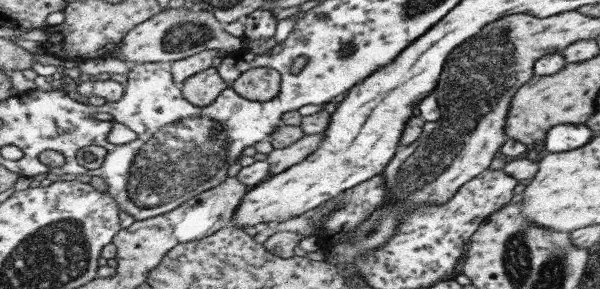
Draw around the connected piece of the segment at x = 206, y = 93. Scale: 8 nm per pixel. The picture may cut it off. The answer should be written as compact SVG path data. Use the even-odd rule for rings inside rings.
M212 66L191 75L179 86L180 95L194 107L209 105L225 87L227 84L219 77L217 68Z

